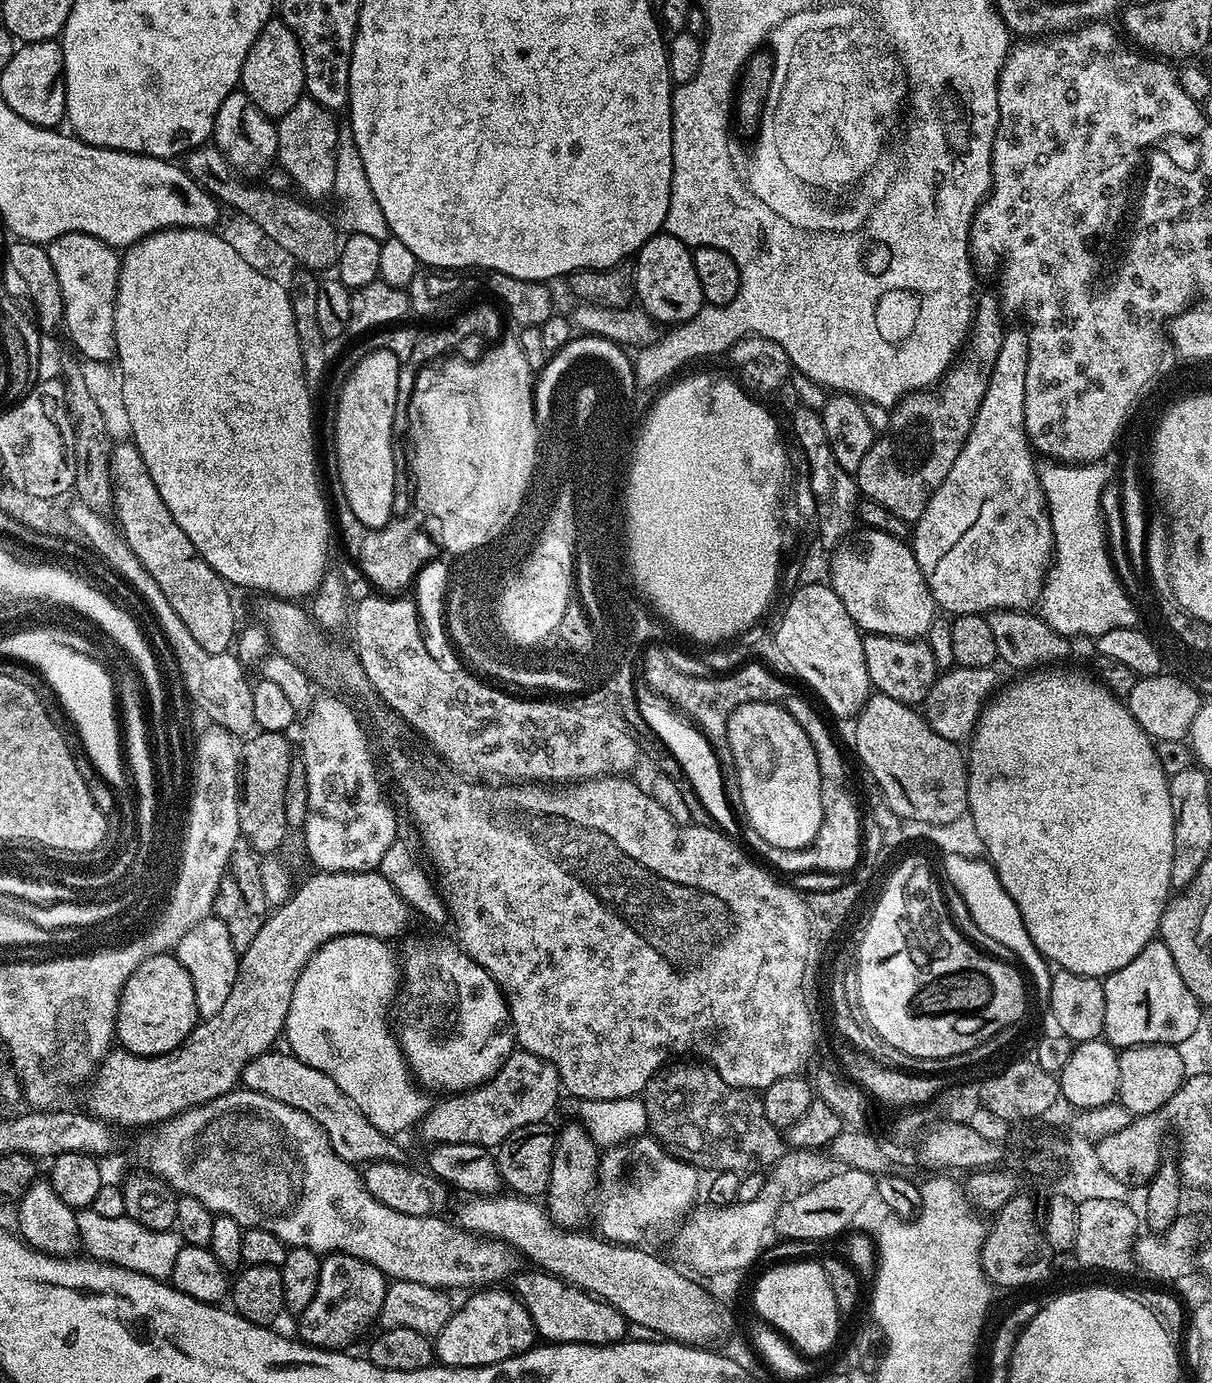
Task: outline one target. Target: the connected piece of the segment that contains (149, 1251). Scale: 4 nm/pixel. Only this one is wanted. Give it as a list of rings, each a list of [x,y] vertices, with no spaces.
[[[91,1210],[77,1211],[76,1221],[83,1251],[91,1259],[100,1260],[104,1264],[117,1264],[120,1268],[153,1276],[156,1280],[171,1277],[174,1261],[178,1259],[178,1250],[182,1247],[179,1232],[150,1230],[128,1216],[102,1218],[102,1214],[94,1214]]]

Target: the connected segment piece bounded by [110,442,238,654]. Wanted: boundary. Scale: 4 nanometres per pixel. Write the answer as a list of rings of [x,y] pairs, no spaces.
[[[117,443],[113,447],[110,474],[114,520],[130,550],[138,554],[138,562],[142,562],[150,578],[158,582],[158,590],[166,594],[166,602],[174,606],[178,618],[182,618],[182,626],[190,630],[202,650],[210,650],[210,654],[229,651],[238,635],[236,608],[228,593],[230,585],[200,557],[198,550],[194,550],[194,542],[190,542],[182,526],[174,522],[174,514],[166,510],[166,502],[162,502],[162,494],[158,494],[158,486],[154,486],[154,478],[150,478],[150,470],[146,470],[146,462],[142,462],[142,454],[135,444]]]

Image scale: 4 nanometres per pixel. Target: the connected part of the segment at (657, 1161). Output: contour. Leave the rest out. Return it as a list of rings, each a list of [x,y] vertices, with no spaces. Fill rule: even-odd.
[[[651,1135],[637,1136],[626,1144],[621,1144],[601,1155],[600,1171],[598,1173],[598,1216],[600,1212],[599,1235],[603,1239],[617,1245],[624,1246],[629,1242],[636,1242],[643,1232],[656,1228],[659,1224],[668,1224],[675,1216],[683,1217],[693,1205],[696,1187],[700,1180],[697,1169],[687,1160],[680,1160],[677,1156],[667,1152],[660,1141]]]

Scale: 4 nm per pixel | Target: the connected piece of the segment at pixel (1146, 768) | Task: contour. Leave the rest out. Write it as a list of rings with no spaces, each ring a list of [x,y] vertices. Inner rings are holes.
[[[1044,666],[1031,674],[1024,674],[1021,680],[999,689],[980,711],[975,729],[970,737],[972,749],[967,749],[968,765],[968,811],[976,836],[984,843],[986,859],[998,874],[1006,894],[1014,898],[1022,922],[1026,922],[1026,934],[1038,946],[1044,959],[1057,969],[1072,971],[1074,974],[1103,978],[1111,972],[1122,970],[1130,958],[1138,955],[1159,933],[1160,919],[1173,891],[1170,866],[1174,862],[1174,810],[1170,806],[1168,775],[1158,762],[1153,737],[1138,726],[1130,714],[1127,703],[1113,694],[1107,684],[1095,675],[1083,676],[1072,668]]]

